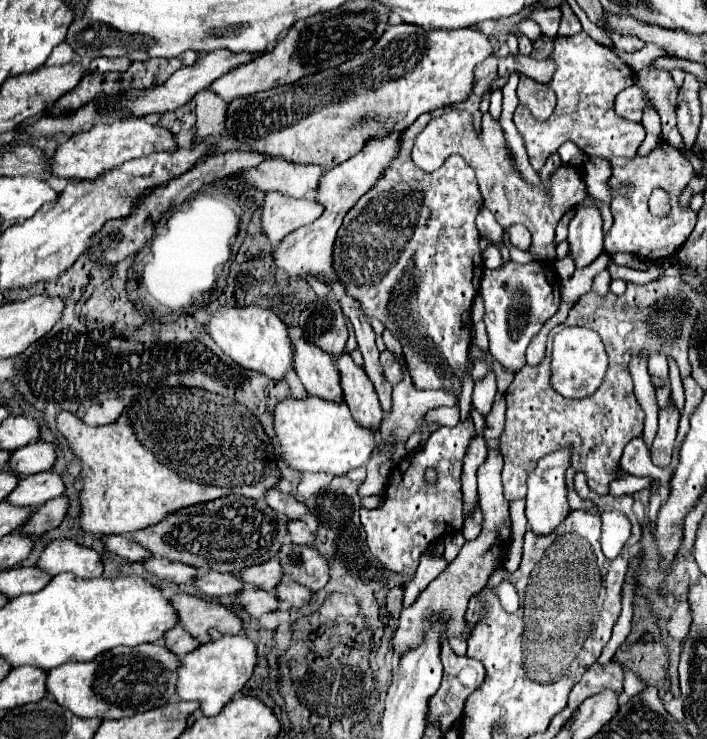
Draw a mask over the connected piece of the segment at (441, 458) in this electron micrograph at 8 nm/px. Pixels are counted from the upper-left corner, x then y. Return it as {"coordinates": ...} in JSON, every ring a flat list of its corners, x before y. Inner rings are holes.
{"coordinates":[[472,416,460,420,454,428,438,428,426,440,418,454,410,456,406,470,394,470,386,484,384,502,374,510,360,510,360,522,366,532,366,544,374,558,388,570,414,576,418,560,428,544,462,530,462,460,476,436],[426,470,436,472,436,482,426,482]]}

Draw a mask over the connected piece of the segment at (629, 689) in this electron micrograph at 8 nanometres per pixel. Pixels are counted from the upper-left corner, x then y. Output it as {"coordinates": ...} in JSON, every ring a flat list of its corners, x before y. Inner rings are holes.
{"coordinates":[[622,668,624,680,624,693,625,697,632,698,634,694,640,694,644,690,644,686,640,684,640,680,634,676,634,672,630,672,628,668]]}

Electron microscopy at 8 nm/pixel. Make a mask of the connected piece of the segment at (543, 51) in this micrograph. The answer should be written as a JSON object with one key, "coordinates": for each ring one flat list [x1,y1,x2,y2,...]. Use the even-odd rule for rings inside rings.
{"coordinates":[[544,36,544,38,536,40,534,42,534,50,532,50,532,58,544,60,544,58,548,58,552,54,552,48,554,48,554,38]]}

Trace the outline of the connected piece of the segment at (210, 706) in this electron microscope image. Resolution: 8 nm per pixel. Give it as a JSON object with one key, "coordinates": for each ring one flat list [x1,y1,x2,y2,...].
{"coordinates":[[210,630,212,640,206,644,200,644,196,650,184,654,180,658,178,666,178,684,176,694,180,700,192,700,200,704,202,716,214,716,218,714,226,702,230,702,232,694,242,690,246,680,250,678,254,666,256,666,256,646,246,636,230,636,230,634,218,634]]}

